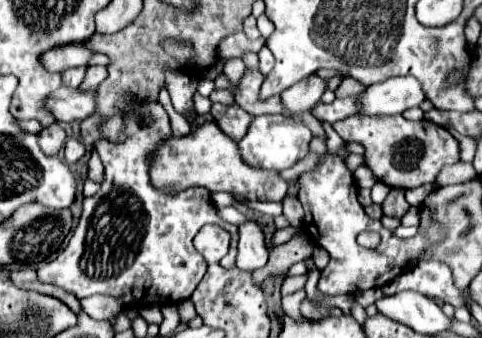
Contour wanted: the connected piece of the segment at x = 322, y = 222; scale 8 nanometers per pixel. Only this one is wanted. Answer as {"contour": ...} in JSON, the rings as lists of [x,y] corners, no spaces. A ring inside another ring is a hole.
{"contour":[[[326,156],[320,162],[316,172],[308,172],[300,176],[298,200],[302,202],[306,210],[304,228],[308,228],[314,244],[322,246],[330,254],[330,264],[322,270],[320,280],[318,280],[318,290],[324,296],[354,294],[358,290],[384,286],[392,282],[390,272],[394,272],[394,278],[398,278],[408,264],[418,262],[430,246],[444,240],[444,228],[438,222],[434,222],[432,226],[428,226],[428,234],[418,232],[410,240],[400,240],[393,235],[386,244],[381,242],[374,252],[360,248],[356,244],[356,236],[360,232],[386,230],[386,228],[380,222],[366,216],[362,204],[358,202],[358,186],[352,174],[346,170],[342,158],[336,158],[336,156]]]}

